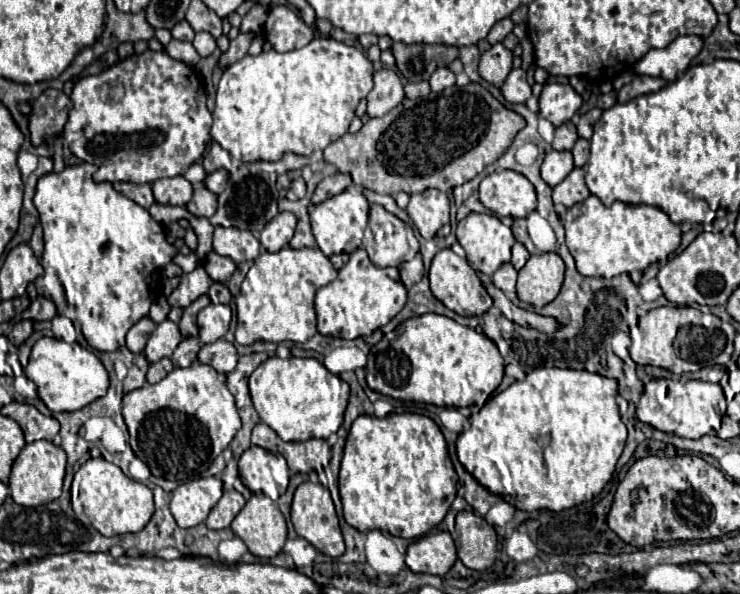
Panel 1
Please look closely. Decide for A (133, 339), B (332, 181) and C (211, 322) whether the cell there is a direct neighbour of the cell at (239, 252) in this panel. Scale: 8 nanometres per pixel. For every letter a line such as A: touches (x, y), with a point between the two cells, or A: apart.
A: apart
B: apart
C: apart

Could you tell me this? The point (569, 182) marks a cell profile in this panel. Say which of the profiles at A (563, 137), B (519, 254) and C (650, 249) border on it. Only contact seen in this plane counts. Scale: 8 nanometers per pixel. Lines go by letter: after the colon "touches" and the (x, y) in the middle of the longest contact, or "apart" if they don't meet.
A: apart
B: apart
C: touches (579, 202)

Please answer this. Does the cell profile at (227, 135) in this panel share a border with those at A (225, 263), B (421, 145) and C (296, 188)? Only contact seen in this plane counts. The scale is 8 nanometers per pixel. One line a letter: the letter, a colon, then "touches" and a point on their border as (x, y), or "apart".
A: apart
B: touches (334, 141)
C: apart

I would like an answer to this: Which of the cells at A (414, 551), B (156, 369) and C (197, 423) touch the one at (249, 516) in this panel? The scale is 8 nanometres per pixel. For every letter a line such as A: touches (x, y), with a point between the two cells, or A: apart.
A: apart
B: apart
C: apart

